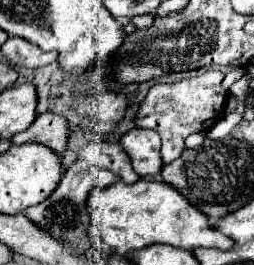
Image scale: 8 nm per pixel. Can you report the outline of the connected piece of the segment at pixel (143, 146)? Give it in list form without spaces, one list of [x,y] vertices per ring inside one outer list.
[[[130,129],[120,139],[122,149],[130,155],[134,171],[142,179],[150,179],[162,169],[162,157],[160,157],[160,137],[154,129]]]

